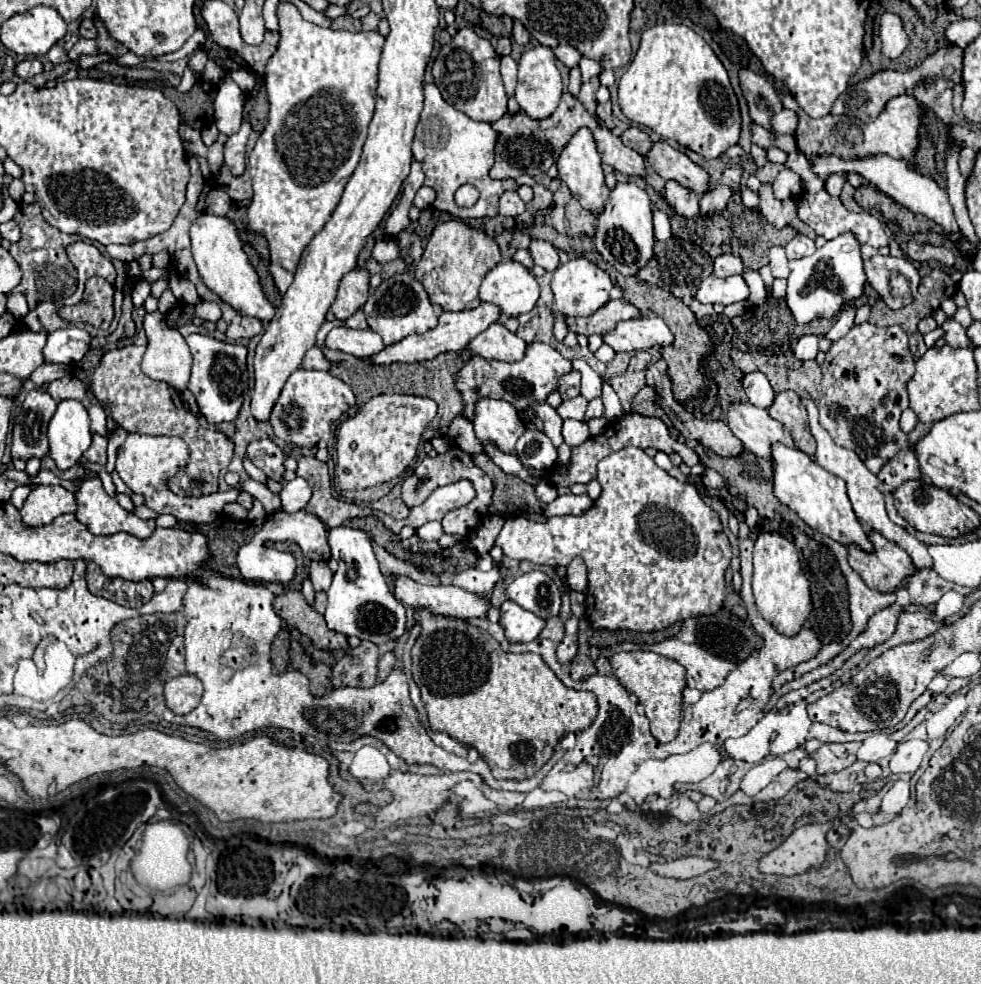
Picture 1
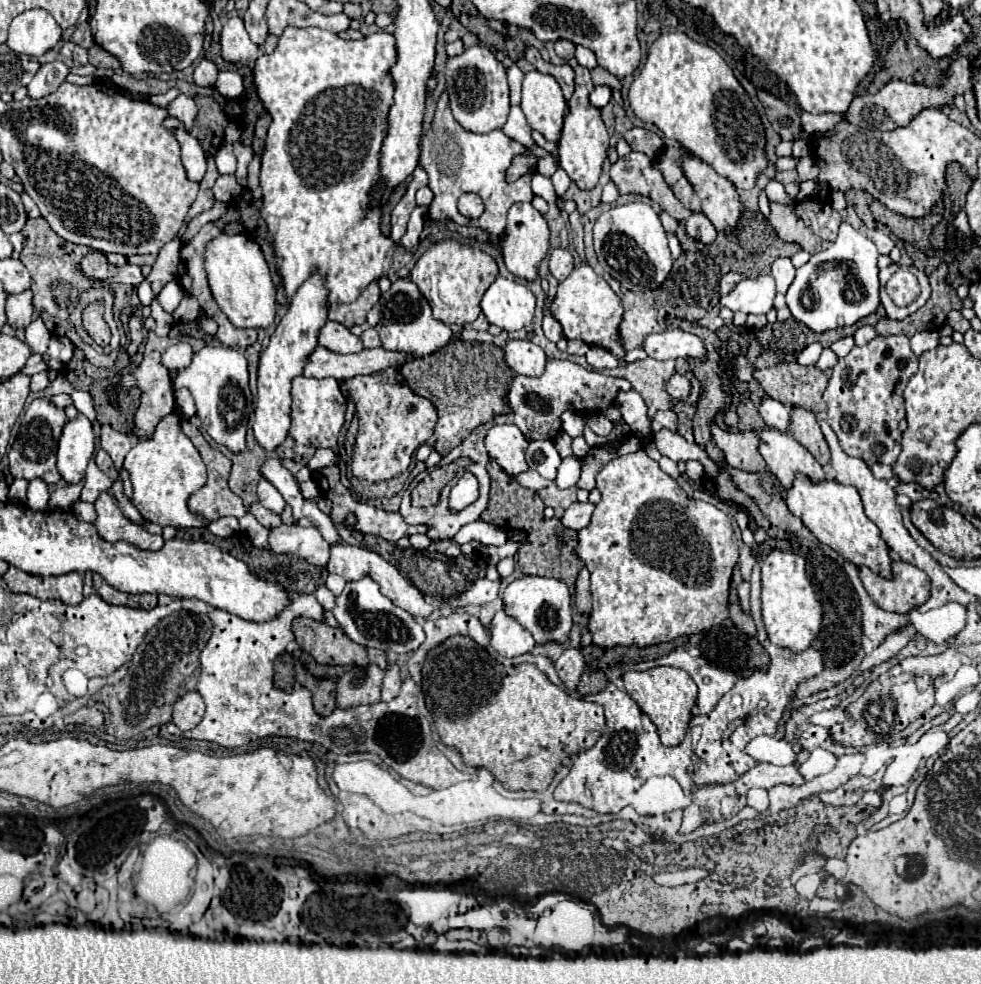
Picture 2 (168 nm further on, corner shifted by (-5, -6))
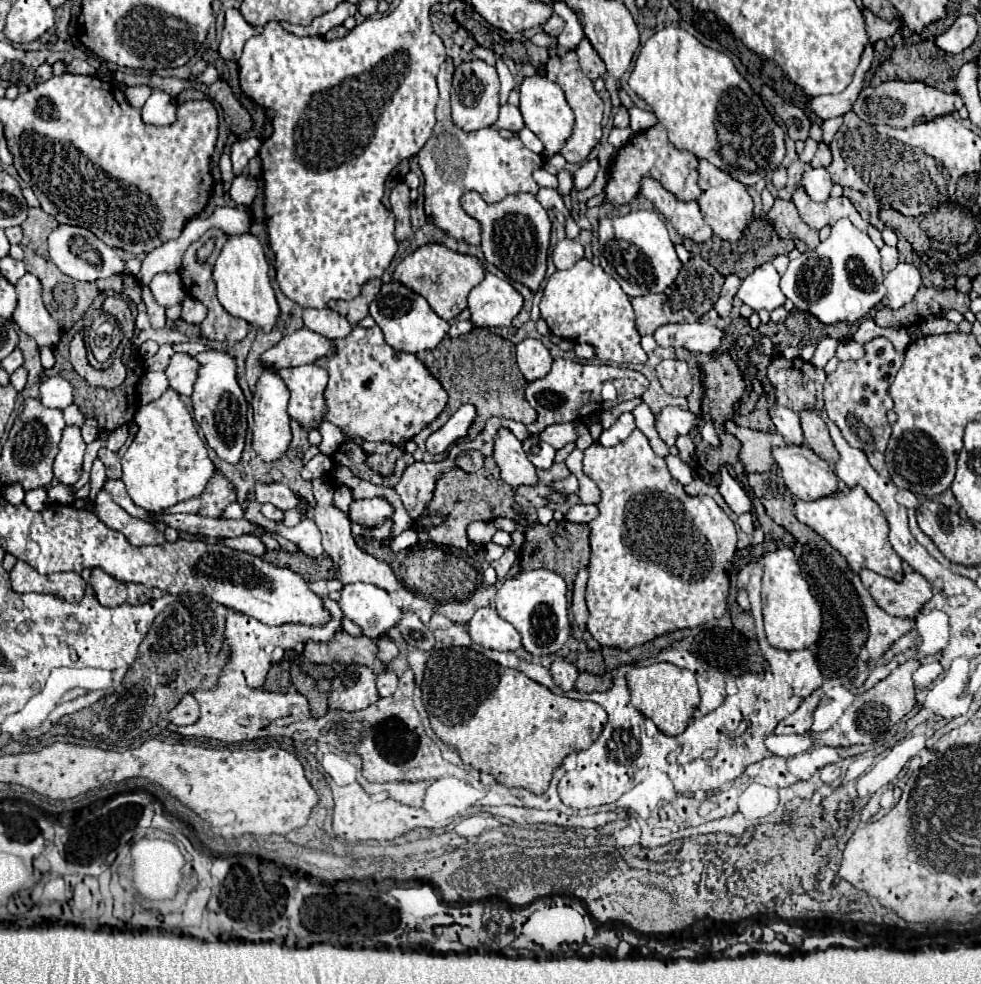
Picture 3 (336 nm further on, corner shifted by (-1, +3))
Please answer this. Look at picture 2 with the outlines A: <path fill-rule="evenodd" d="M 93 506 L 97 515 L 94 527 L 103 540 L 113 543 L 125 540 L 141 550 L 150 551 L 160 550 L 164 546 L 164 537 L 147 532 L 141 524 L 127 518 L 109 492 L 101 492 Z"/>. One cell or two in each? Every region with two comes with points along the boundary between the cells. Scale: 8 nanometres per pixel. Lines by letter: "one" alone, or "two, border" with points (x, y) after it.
A: one

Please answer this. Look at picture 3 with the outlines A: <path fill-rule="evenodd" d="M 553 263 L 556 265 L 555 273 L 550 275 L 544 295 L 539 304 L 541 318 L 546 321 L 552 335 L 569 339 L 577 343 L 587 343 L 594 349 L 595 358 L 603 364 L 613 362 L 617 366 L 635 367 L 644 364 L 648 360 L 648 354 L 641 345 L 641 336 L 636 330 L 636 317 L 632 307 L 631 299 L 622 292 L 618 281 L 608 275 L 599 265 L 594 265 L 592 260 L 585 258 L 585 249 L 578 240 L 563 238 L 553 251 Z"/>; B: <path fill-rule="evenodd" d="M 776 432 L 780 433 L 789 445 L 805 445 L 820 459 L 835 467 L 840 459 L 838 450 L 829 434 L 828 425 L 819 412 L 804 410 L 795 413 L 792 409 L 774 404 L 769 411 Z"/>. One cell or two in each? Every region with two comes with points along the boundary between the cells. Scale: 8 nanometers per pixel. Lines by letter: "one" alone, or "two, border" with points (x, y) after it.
A: two, border (584, 258), (582, 257), (569, 268), (556, 270)
B: two, border (799, 413), (798, 420), (805, 444)

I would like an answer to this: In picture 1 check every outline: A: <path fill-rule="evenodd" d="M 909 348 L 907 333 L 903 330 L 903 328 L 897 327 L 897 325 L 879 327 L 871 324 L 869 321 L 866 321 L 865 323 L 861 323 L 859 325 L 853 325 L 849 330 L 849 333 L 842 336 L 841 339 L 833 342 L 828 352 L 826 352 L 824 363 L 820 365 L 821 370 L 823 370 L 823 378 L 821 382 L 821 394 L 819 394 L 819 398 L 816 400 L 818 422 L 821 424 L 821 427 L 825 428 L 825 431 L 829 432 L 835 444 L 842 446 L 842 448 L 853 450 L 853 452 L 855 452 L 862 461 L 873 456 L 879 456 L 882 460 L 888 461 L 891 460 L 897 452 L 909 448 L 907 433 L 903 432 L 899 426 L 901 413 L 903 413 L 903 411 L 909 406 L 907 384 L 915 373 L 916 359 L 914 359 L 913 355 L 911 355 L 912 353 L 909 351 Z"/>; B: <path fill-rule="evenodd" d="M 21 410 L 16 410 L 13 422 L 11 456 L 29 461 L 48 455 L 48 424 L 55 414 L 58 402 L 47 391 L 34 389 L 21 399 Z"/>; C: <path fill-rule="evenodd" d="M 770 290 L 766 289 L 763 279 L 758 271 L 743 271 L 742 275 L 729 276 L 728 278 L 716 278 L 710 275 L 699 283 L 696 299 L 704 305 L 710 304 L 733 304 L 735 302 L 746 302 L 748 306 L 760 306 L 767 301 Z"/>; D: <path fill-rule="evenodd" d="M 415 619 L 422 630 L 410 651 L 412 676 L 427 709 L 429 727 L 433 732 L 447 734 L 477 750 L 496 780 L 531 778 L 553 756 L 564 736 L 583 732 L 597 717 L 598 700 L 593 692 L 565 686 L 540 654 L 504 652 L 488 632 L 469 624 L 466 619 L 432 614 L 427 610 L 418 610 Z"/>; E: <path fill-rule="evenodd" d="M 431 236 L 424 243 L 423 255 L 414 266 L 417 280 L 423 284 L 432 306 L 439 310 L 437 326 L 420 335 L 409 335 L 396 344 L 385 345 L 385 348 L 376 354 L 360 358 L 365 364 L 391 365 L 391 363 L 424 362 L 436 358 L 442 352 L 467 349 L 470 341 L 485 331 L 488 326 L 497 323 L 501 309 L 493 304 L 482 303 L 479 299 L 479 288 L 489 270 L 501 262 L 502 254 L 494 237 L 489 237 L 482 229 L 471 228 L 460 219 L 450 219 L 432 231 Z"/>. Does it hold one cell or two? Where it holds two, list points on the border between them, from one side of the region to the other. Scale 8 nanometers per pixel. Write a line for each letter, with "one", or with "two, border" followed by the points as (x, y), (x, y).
A: one
B: one
C: two, border (742, 274), (749, 288), (746, 302)
D: one
E: two, border (482, 303), (471, 309), (439, 311)

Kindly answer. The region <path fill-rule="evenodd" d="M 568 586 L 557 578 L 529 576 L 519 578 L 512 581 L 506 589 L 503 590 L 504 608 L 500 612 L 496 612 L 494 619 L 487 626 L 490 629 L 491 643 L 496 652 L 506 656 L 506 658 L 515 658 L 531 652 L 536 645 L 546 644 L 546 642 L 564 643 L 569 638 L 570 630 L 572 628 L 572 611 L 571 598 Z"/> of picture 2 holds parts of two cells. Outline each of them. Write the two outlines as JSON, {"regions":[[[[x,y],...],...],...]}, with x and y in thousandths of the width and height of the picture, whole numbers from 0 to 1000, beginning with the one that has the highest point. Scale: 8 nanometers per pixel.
{"regions":[[[[536,584],[534,587],[522,590],[513,600],[513,620],[536,637],[547,655],[561,651],[575,653],[579,650],[584,635],[581,605],[579,596],[568,587]]],[[[515,620],[506,622],[496,638],[499,639],[503,659],[516,669],[525,669],[541,663],[547,655],[536,637],[532,636],[527,628],[516,624]]]]}

